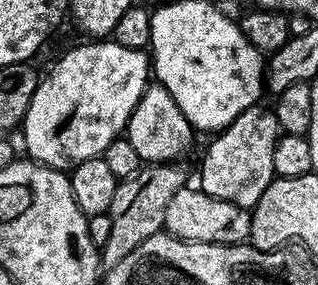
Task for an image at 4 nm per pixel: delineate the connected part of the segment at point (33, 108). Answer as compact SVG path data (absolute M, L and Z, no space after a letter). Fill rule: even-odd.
M85 41L82 47L73 47L53 68L49 71L49 76L42 78L35 89L35 97L31 97L31 105L25 114L23 124L23 132L25 131L25 147L29 150L28 158L35 163L41 163L44 167L56 167L58 169L69 169L74 165L81 163L85 159L96 159L104 156L107 145L111 145L111 141L115 141L124 132L126 125L129 124L131 113L135 109L135 105L139 105L139 101L143 97L145 88L151 79L151 59L145 51L136 51L135 49L127 49L123 45L112 41Z

